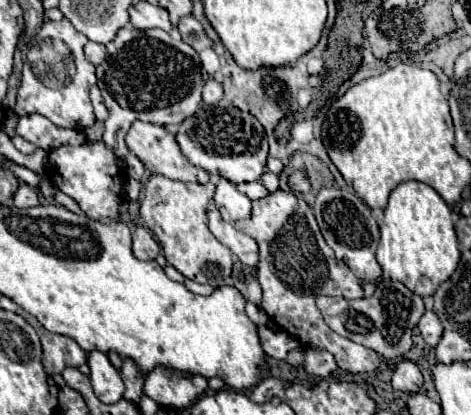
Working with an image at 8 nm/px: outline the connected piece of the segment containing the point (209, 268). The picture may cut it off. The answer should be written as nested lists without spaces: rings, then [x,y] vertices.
[[[152,175],[144,189],[140,217],[160,241],[164,257],[172,267],[176,267],[184,277],[192,281],[222,287],[232,273],[232,253],[208,229],[206,207],[212,201],[212,189],[214,183],[196,185],[174,181],[164,175]]]

